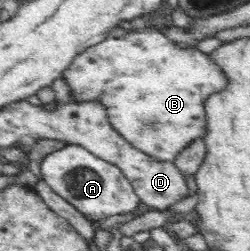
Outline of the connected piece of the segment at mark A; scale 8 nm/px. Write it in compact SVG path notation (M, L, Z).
M68 143L62 154L50 154L42 162L42 176L56 194L62 196L96 224L118 214L124 216L133 213L142 204L132 183L125 178L120 168L92 154L86 147L76 146L75 143Z

